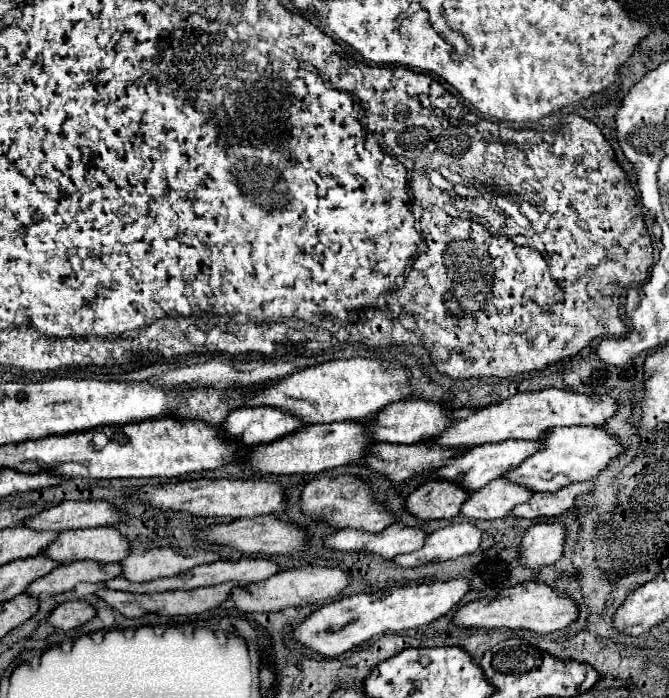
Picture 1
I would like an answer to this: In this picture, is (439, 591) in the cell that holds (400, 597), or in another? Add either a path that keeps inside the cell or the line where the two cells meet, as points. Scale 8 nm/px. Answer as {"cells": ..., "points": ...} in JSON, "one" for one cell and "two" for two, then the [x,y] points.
{"cells":"one","points":[[435,596]]}

